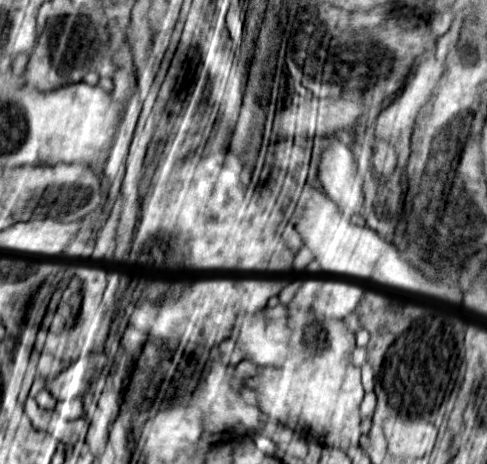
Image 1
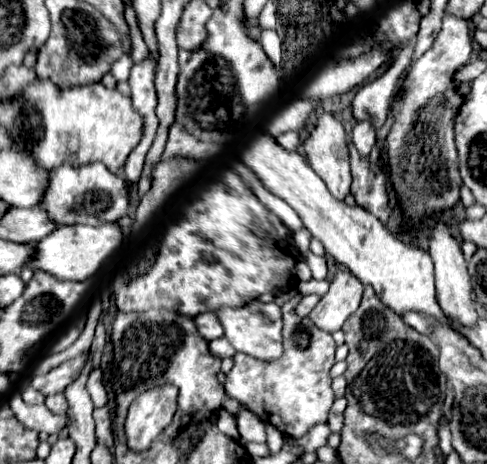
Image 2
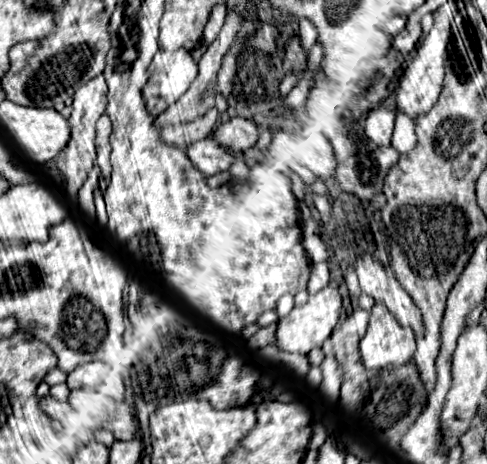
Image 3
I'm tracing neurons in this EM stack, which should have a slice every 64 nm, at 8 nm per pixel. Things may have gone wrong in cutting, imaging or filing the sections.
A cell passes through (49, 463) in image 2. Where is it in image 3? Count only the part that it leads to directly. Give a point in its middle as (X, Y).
(92, 459)

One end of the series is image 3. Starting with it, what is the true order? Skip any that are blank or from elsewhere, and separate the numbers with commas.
3, 1, 2

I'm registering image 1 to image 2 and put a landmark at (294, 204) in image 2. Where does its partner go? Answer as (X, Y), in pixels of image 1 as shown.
(301, 228)

